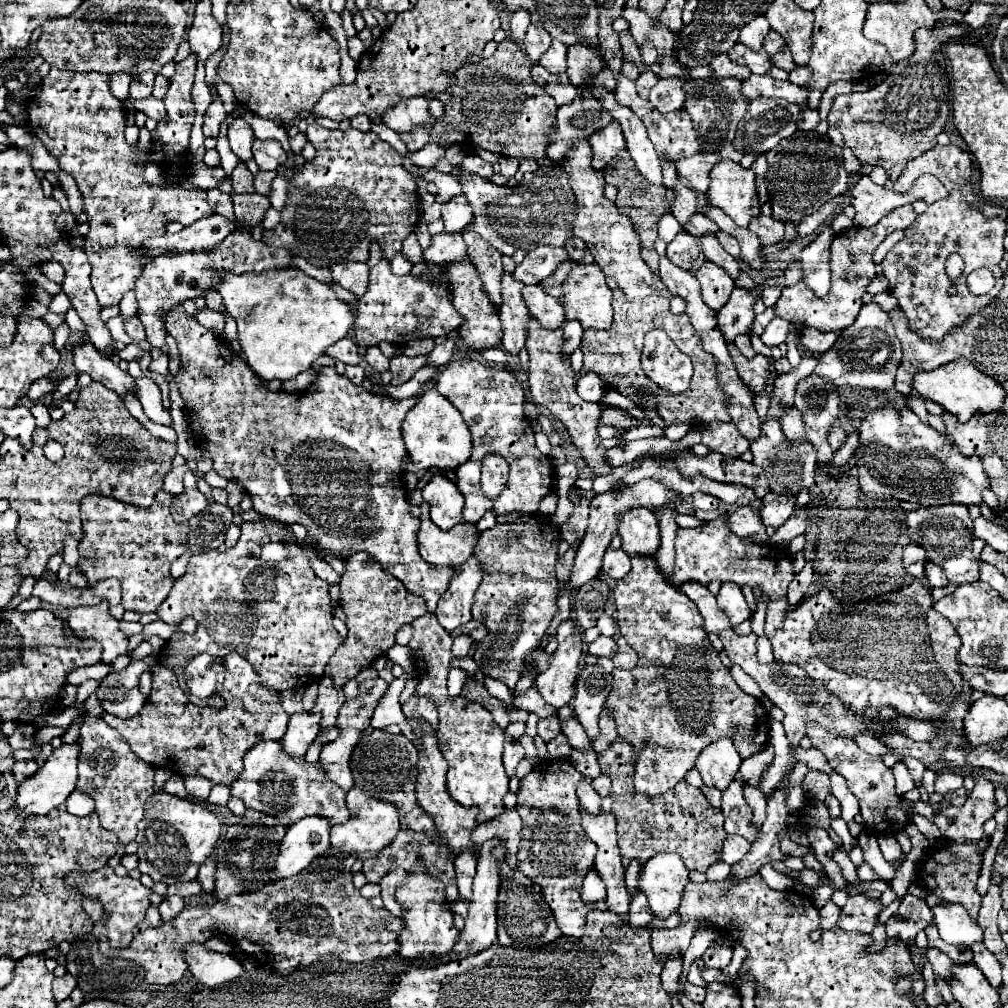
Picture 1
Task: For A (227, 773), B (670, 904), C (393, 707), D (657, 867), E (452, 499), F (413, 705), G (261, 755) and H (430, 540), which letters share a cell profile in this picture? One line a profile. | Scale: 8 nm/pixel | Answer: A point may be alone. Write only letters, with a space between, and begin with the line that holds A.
A
B D
C
E
F
G
H

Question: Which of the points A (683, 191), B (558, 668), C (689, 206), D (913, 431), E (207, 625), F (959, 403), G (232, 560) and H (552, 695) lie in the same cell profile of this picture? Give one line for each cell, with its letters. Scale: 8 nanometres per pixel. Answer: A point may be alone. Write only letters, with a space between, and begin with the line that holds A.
A C
B H
D
E G
F

